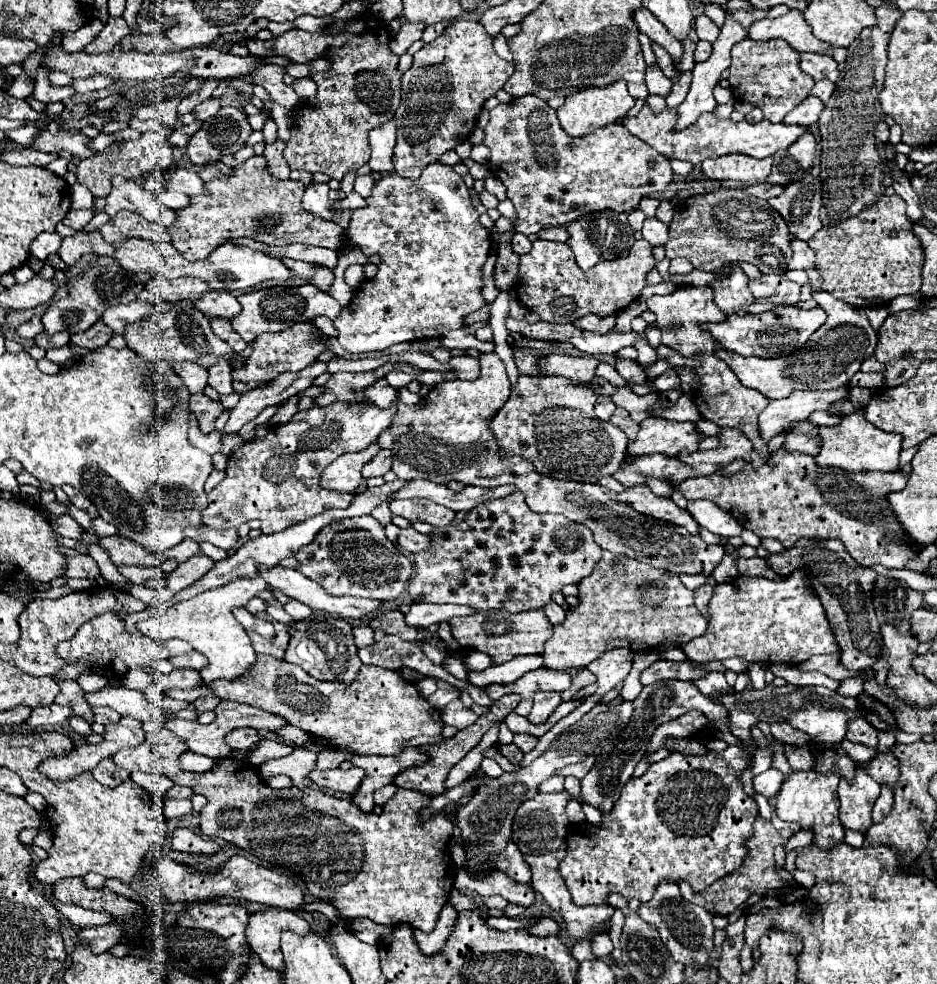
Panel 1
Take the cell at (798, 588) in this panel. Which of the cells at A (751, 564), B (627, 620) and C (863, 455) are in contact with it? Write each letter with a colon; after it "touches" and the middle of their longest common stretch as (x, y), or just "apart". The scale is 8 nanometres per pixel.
A: touches (761, 576)
B: touches (697, 636)
C: apart

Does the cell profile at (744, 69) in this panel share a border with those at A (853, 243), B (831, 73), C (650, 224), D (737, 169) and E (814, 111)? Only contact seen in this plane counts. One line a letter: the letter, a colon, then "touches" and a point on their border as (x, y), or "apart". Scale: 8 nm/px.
A: apart
B: touches (803, 70)
C: apart
D: apart
E: touches (794, 107)

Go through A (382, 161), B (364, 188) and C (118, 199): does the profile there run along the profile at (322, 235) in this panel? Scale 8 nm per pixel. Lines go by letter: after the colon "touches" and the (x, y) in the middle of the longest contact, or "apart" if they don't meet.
A: apart
B: apart
C: touches (176, 219)

